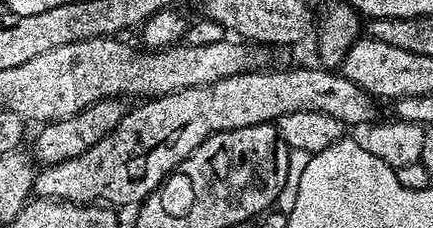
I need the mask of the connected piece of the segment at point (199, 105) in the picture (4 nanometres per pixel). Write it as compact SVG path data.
M320 65L314 67L292 67L289 71L272 71L273 69L257 69L244 71L240 75L231 75L225 79L214 81L210 85L187 87L169 95L159 95L156 99L141 102L127 112L124 120L98 145L86 149L78 157L70 157L70 161L49 163L41 166L36 172L34 191L41 199L59 199L66 203L82 203L85 205L111 205L113 208L128 207L143 203L144 198L154 189L158 189L165 177L179 165L202 141L220 131L246 129L250 125L263 123L275 124L286 113L326 113L340 123L355 129L365 123L377 122L377 100L366 89L354 85L342 73L325 69Z

